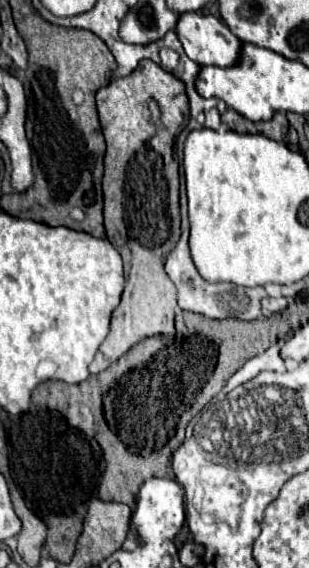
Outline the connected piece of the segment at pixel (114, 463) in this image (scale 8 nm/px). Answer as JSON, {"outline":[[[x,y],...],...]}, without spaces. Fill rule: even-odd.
{"outline":[[[183,311],[183,323],[185,325],[179,327],[179,333],[175,337],[157,335],[157,337],[141,339],[133,349],[129,349],[123,357],[119,357],[111,367],[97,375],[90,375],[87,380],[79,384],[47,381],[40,384],[32,393],[32,399],[36,405],[60,412],[69,425],[98,442],[105,459],[105,471],[98,488],[98,497],[101,501],[119,501],[133,509],[137,491],[147,478],[169,478],[172,473],[172,479],[174,479],[170,457],[183,443],[187,423],[225,387],[227,379],[235,371],[239,371],[251,357],[261,355],[265,349],[269,349],[275,343],[271,319],[261,319],[261,321],[207,319],[203,315]],[[163,417],[171,417],[172,438],[164,449],[153,451],[155,433]]]}

